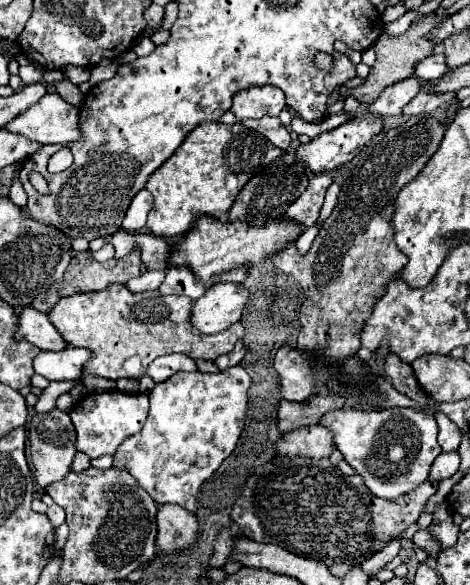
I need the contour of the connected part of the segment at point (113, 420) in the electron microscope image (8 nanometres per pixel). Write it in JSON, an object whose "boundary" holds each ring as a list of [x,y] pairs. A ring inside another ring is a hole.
{"boundary":[[[118,390],[86,394],[70,412],[72,424],[78,434],[76,448],[88,454],[90,458],[114,454],[128,436],[134,436],[136,432],[140,432],[146,416],[148,416],[148,396],[146,394],[126,394]]]}

